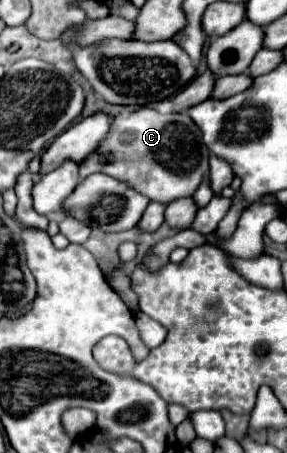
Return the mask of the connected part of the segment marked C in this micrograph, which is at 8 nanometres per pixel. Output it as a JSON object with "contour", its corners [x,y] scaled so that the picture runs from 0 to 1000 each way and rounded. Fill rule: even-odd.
{"contour":[[[481,238],[453,252],[411,252],[390,260],[383,291],[348,322],[279,358],[279,389],[328,380],[376,384],[404,397],[446,402],[453,415],[502,428],[523,446],[592,450],[620,437],[662,437],[704,406],[725,375],[725,331],[697,313],[690,331],[690,278],[669,260],[634,252],[557,252],[530,238]]]}

